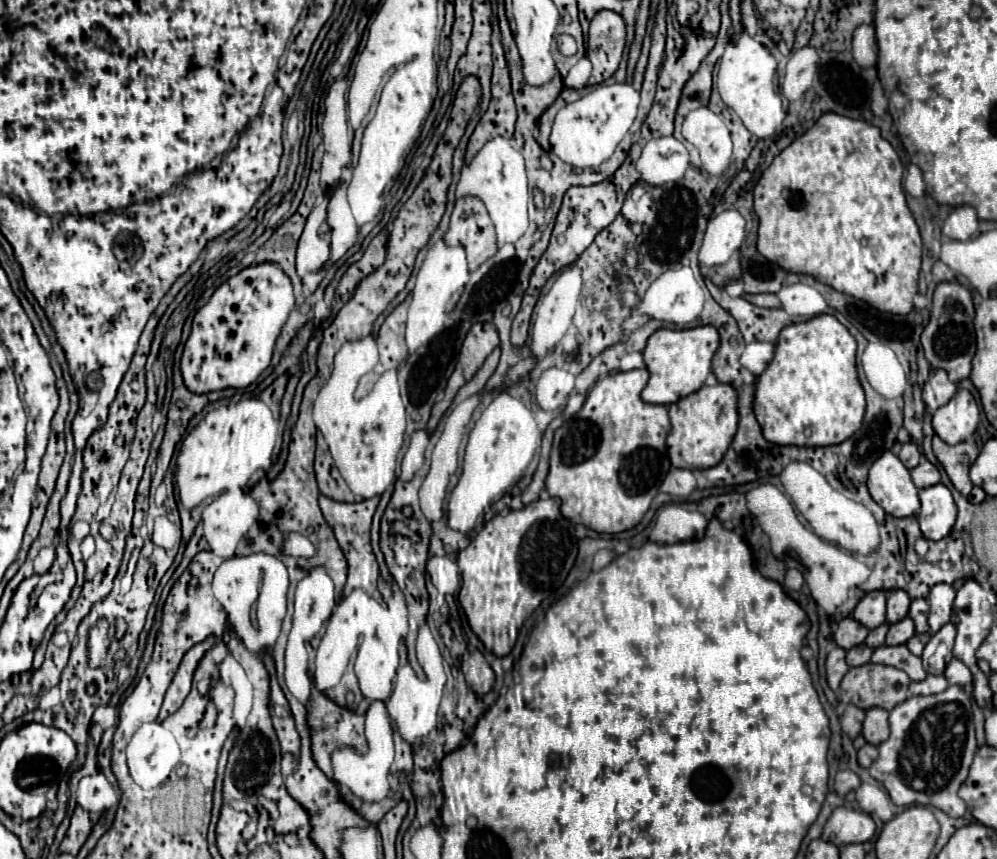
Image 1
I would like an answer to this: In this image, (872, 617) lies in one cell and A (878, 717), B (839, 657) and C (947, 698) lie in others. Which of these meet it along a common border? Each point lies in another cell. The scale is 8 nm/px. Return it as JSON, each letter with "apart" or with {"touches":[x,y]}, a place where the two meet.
{"A":"apart","B":"apart","C":"apart"}

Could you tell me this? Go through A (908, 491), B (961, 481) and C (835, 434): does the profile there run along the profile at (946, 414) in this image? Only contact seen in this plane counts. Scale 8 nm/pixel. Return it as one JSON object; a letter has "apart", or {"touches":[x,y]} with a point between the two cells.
{"A":"apart","B":{"touches":[949,443]},"C":"apart"}

